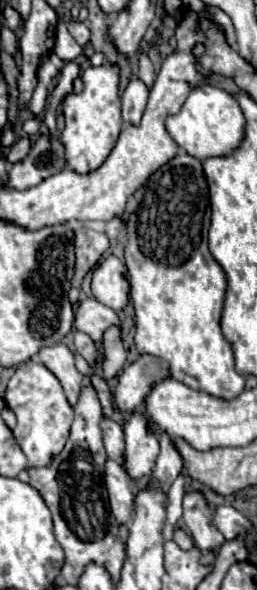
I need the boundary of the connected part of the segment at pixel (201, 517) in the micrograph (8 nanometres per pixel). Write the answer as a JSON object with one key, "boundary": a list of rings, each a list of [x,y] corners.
{"boundary":[[[199,492],[185,494],[185,498],[183,498],[183,522],[185,522],[187,530],[191,532],[195,546],[199,550],[211,550],[215,554],[221,550],[225,538],[213,526],[211,510]]]}

